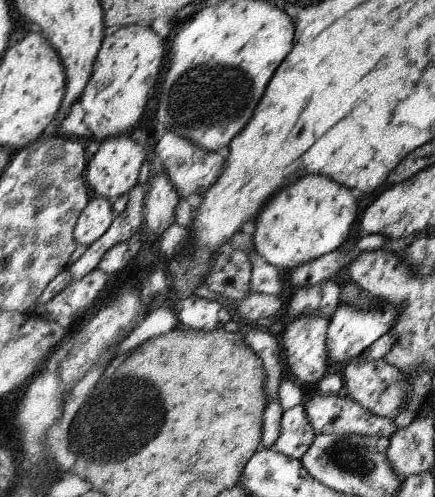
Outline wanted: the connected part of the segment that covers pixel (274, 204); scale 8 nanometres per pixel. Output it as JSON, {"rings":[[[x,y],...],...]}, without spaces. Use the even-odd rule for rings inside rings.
{"rings":[[[308,174],[274,194],[274,198],[262,208],[254,232],[256,252],[272,266],[287,273],[340,248],[350,236],[356,212],[358,206],[348,188],[326,176]]]}

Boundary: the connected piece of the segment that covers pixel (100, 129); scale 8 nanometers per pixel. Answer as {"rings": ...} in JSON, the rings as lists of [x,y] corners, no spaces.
{"rings":[[[127,25],[106,35],[97,60],[94,61],[92,77],[79,98],[85,112],[83,123],[91,137],[101,141],[131,132],[136,127],[136,122],[148,104],[150,90],[160,78],[164,56],[164,40],[154,34],[150,27]]]}

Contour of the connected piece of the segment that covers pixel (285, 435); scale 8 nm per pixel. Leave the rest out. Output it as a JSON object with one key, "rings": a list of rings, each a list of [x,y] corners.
{"rings":[[[302,404],[283,412],[280,428],[272,448],[290,458],[301,459],[317,436]]]}

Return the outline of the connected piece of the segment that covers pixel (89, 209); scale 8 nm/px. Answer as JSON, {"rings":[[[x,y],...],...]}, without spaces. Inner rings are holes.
{"rings":[[[95,196],[85,207],[86,214],[82,214],[82,222],[78,222],[78,230],[74,230],[74,238],[78,244],[90,246],[109,230],[115,215],[113,206],[104,197]]]}

